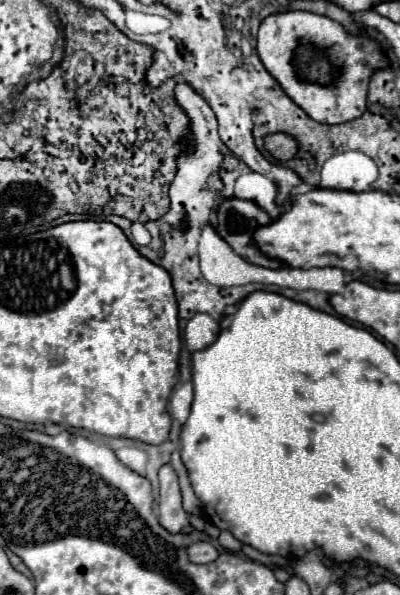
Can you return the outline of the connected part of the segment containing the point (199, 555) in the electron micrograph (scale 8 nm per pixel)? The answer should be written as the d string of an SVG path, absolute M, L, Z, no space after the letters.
M195 542L187 548L187 552L189 552L189 560L195 564L207 564L219 556L217 548L209 542Z

